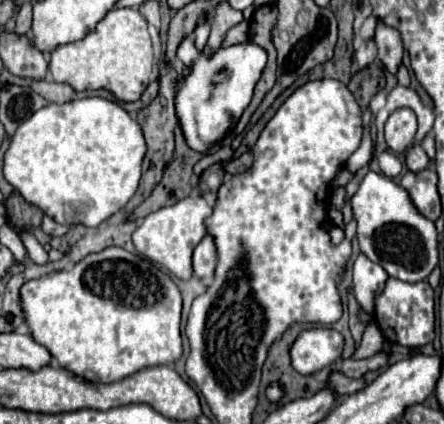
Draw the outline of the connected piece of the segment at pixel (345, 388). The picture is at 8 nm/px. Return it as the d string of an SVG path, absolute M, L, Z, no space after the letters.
M330 372L328 374L328 384L332 384L342 396L352 396L352 394L356 394L356 392L360 392L368 386L368 382L364 378L352 380L352 378L346 378L340 372Z

